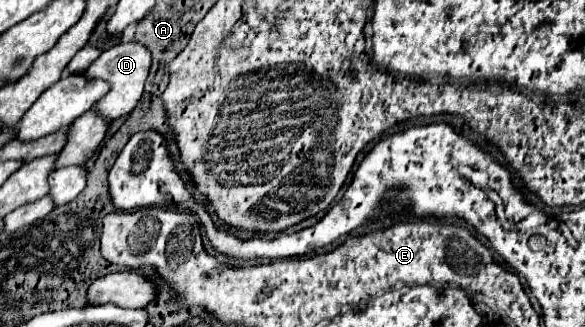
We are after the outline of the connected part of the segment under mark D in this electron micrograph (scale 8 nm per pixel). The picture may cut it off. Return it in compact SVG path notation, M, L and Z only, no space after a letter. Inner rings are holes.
M132 41L132 43L118 43L118 45L114 45L114 47L110 47L108 51L104 51L104 53L86 69L86 77L88 77L88 79L96 79L96 77L102 79L102 77L104 77L104 81L112 83L112 89L96 103L94 109L96 109L102 117L106 117L106 119L110 119L110 121L128 115L128 113L136 107L136 103L140 101L140 97L142 97L148 71L150 71L150 51L148 51L144 45L140 45L140 43L134 43L134 41Z

